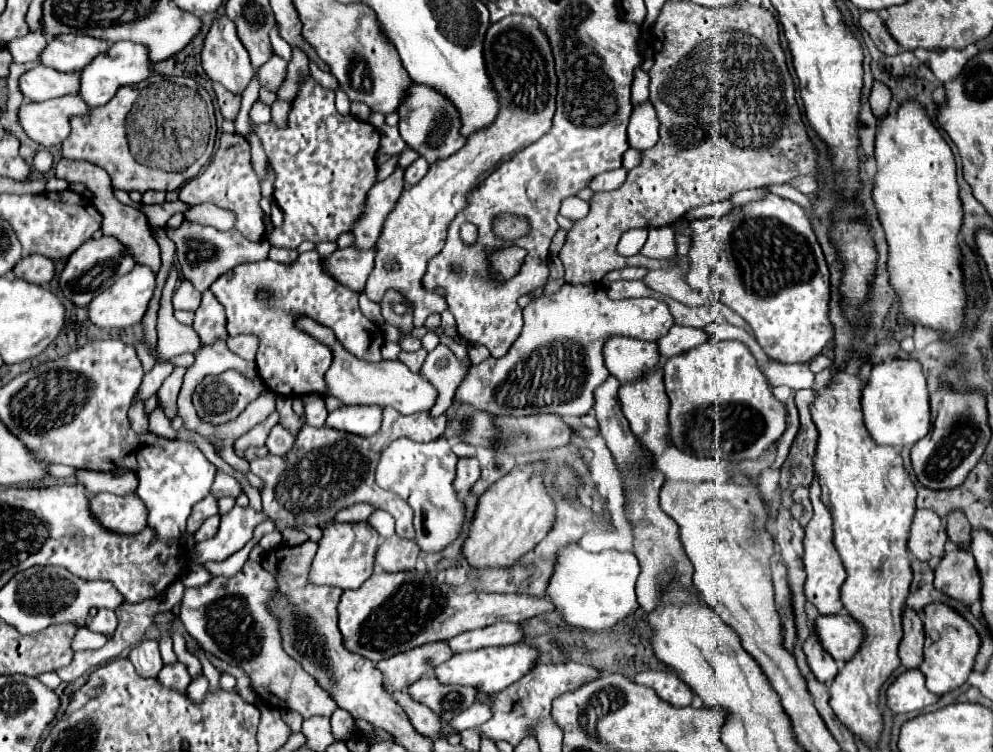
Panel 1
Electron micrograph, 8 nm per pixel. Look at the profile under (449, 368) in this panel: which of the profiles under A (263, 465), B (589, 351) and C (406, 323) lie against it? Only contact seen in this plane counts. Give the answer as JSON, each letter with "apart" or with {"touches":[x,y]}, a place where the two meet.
{"A":{"touches":[435,417]},"B":{"touches":[460,382]},"C":"apart"}

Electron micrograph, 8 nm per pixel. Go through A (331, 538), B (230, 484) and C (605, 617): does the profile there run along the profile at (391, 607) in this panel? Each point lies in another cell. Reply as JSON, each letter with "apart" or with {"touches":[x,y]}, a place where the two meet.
{"A":{"touches":[360,584]},"B":"apart","C":{"touches":[550,602]}}

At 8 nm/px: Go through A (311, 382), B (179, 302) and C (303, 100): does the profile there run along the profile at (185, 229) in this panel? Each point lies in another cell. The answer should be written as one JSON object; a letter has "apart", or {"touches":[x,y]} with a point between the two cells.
{"A":{"touches":[235,267]},"B":{"touches":[193,285]},"C":{"touches":[268,242]}}

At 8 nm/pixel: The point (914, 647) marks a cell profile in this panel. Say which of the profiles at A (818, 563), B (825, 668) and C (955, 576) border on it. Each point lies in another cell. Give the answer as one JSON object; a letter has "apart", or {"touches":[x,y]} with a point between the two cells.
{"A":"apart","B":"apart","C":"apart"}

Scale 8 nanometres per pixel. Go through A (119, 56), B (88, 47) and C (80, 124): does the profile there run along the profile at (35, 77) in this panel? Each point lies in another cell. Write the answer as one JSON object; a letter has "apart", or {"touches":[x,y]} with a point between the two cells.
{"A":{"touches":[78,83]},"B":{"touches":[57,69]},"C":"apart"}

